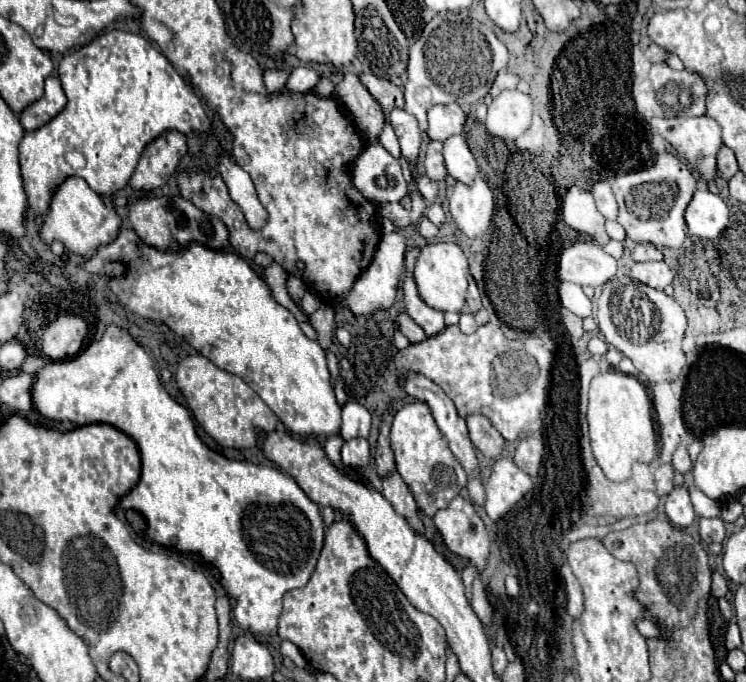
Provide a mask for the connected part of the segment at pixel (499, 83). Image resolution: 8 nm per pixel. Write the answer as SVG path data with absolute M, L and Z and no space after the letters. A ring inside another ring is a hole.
M501 71L501 73L497 75L493 87L491 87L491 97L499 95L499 93L505 91L505 89L513 89L513 87L517 85L517 81L519 81L517 75L511 75L511 73L507 73L507 71Z

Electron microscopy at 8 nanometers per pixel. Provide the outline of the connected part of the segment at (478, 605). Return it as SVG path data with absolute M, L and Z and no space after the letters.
M473 591L473 593L471 593L471 607L473 607L473 611L477 613L477 617L481 619L481 623L483 623L485 627L489 627L493 609L491 609L487 597L485 597L485 591Z

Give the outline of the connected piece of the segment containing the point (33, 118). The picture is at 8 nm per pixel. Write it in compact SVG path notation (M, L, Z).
M47 77L45 79L45 95L37 103L29 105L21 115L21 125L25 131L35 131L49 123L57 113L61 113L67 105L65 91L61 87L61 81L57 77Z

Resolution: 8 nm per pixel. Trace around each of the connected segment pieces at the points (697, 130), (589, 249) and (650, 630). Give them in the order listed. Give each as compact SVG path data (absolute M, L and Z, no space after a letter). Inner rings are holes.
M673 117L673 119L653 119L649 121L649 131L661 135L679 157L687 161L687 165L703 177L707 183L715 181L717 175L717 151L721 149L721 127L715 119L703 117Z
M575 243L559 257L559 277L575 285L601 287L615 277L617 261L597 243Z
M641 619L641 621L637 623L637 627L639 627L639 633L645 635L647 639L659 637L659 629L657 629L657 625L655 625L651 619Z

